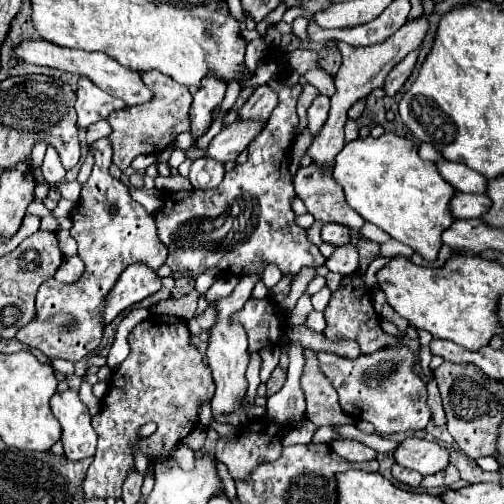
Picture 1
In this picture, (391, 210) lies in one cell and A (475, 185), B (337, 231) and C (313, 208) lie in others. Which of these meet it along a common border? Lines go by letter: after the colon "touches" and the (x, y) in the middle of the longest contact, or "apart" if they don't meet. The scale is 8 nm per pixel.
A: touches (444, 178)
B: apart
C: touches (345, 197)

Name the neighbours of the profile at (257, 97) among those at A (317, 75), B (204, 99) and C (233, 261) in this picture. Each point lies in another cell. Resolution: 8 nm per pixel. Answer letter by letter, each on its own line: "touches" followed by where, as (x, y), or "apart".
A: apart
B: apart
C: touches (278, 99)

